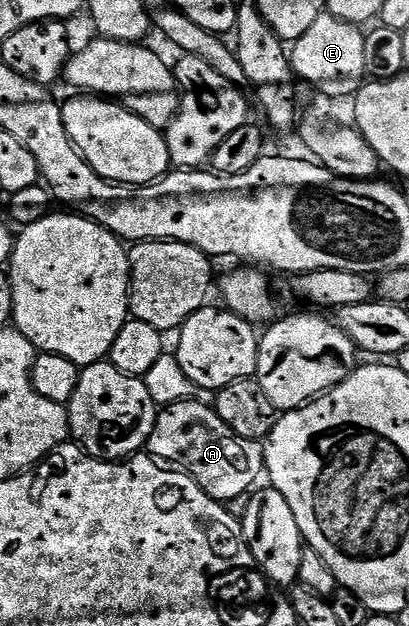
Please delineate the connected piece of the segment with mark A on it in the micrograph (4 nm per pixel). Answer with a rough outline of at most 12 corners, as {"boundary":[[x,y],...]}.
{"boundary":[[214,406],[162,408],[145,451],[210,499],[242,500],[265,471]]}

